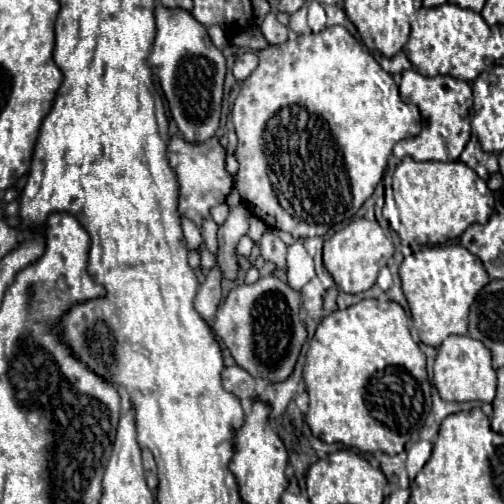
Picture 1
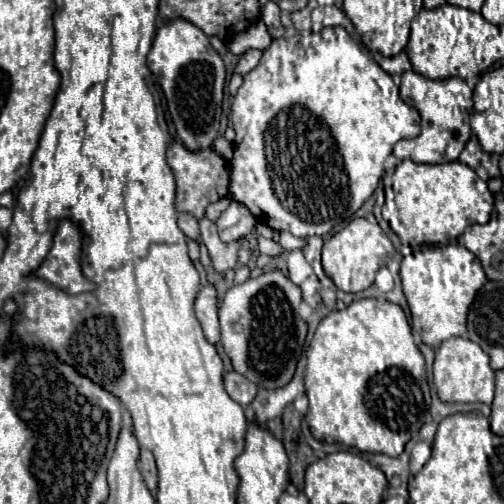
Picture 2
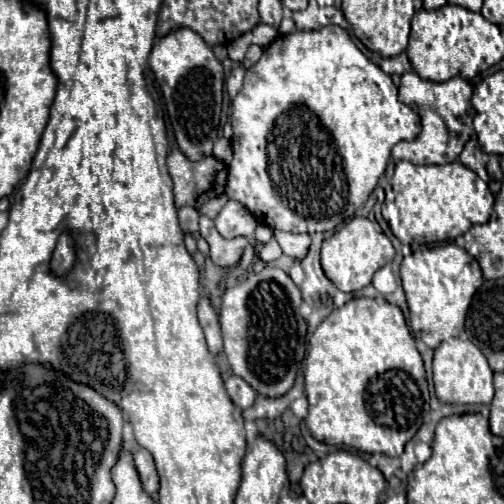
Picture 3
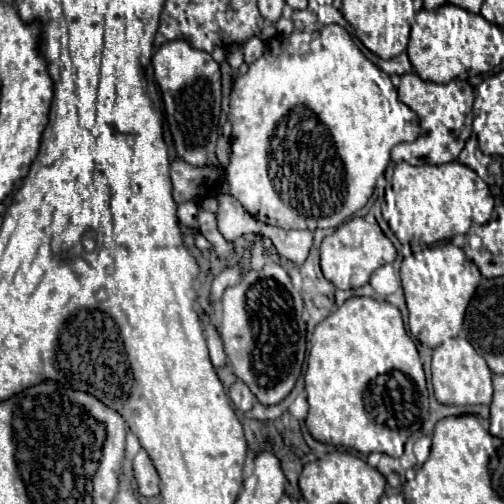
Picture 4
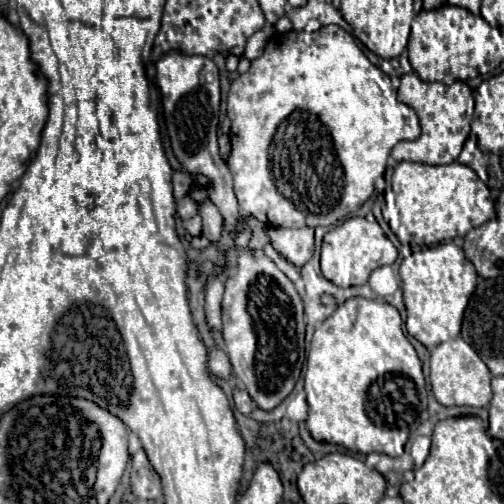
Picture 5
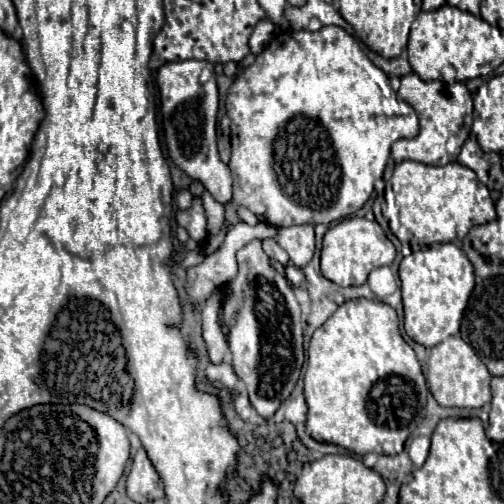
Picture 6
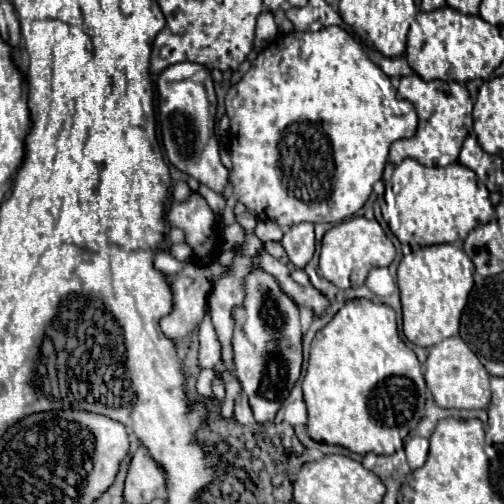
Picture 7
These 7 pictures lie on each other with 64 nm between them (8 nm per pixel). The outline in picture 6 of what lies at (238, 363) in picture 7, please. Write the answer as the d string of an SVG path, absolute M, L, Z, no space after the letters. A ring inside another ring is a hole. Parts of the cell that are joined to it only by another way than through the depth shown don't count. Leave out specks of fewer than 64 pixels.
M260 240L248 242L236 256L238 274L228 280L228 284L232 286L232 294L238 294L238 302L232 302L232 310L226 312L232 368L246 384L250 404L256 408L258 416L270 418L294 390L304 362L300 304L294 296L292 284L270 266L270 258L262 250Z

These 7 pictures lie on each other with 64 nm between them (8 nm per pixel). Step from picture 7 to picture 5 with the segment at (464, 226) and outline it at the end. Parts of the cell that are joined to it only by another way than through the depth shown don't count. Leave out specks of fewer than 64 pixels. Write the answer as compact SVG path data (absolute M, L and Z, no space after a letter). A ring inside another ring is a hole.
M398 162L384 197L386 211L382 212L383 217L399 241L413 247L450 242L496 216L486 184L472 172L472 168L460 162L446 166Z

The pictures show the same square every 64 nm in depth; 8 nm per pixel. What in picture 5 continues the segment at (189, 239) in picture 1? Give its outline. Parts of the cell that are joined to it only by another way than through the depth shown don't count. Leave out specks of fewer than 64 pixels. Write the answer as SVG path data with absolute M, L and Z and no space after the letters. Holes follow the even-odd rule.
M184 196L178 204L176 204L176 212L180 218L192 218L196 212L198 212L198 204L190 198L190 196Z

